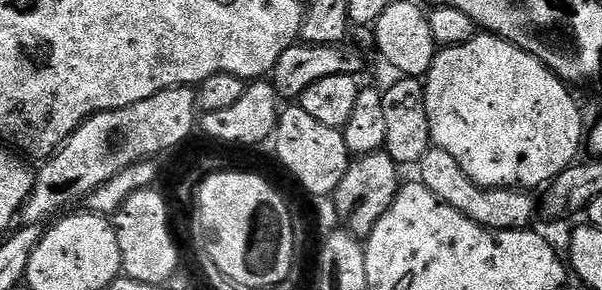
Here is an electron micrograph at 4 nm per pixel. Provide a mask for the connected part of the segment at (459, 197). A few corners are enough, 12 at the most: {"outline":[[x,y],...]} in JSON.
{"outline":[[430,147],[419,180],[431,195],[497,233],[529,229],[539,201],[523,189],[479,187]]}

